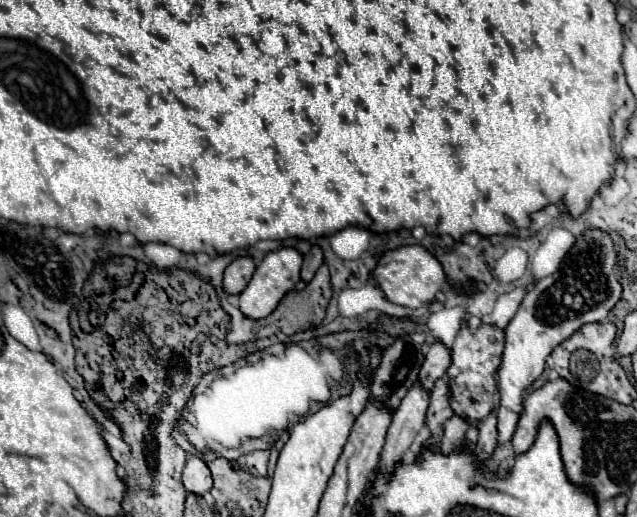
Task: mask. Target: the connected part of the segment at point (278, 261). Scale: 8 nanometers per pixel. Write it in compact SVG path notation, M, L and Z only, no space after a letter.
M280 248L266 254L264 260L258 264L246 290L240 294L240 310L244 312L244 316L250 316L254 320L266 318L278 306L284 294L300 282L300 266L302 266L302 254L296 248Z

